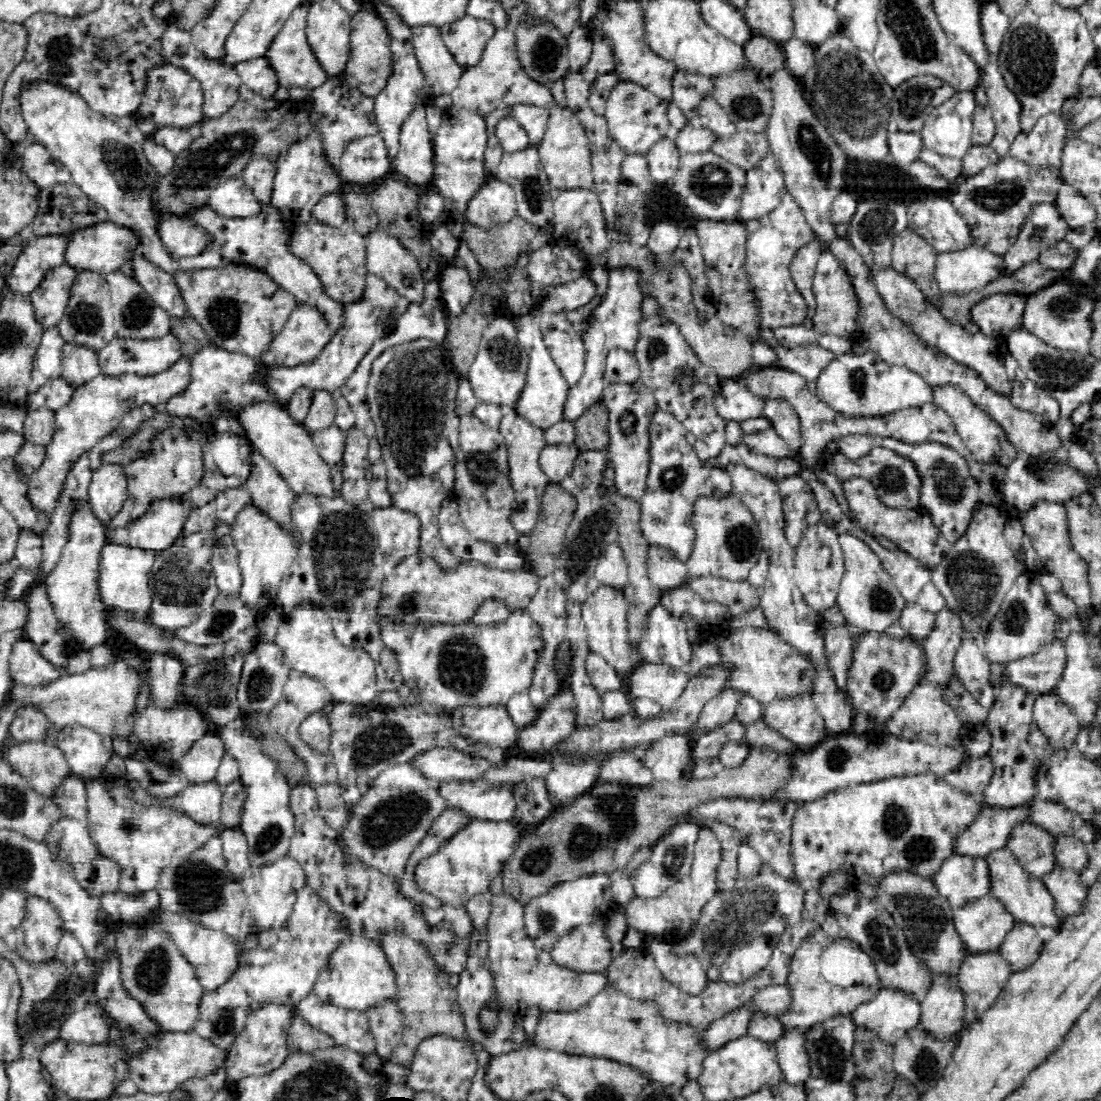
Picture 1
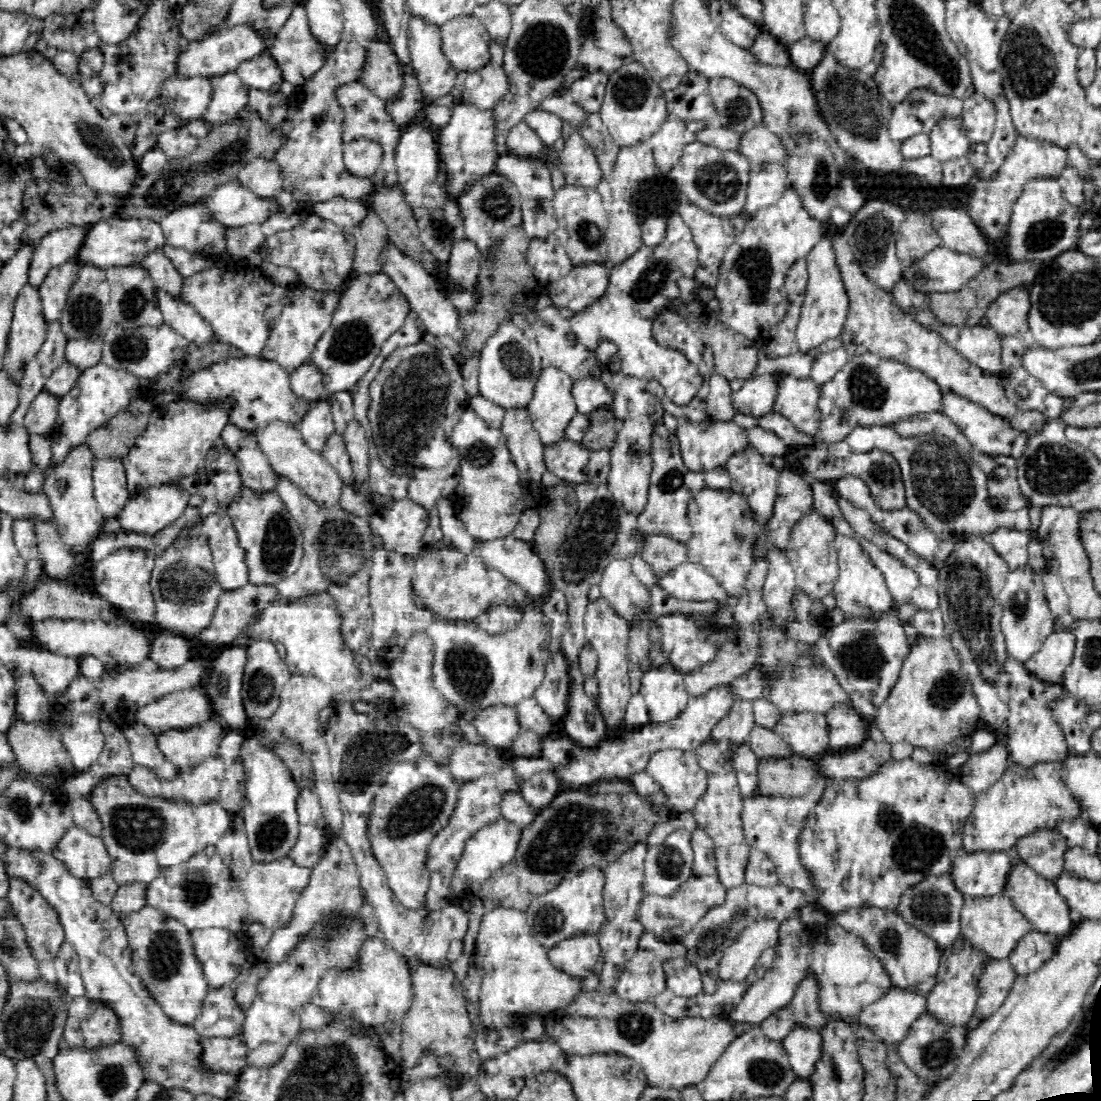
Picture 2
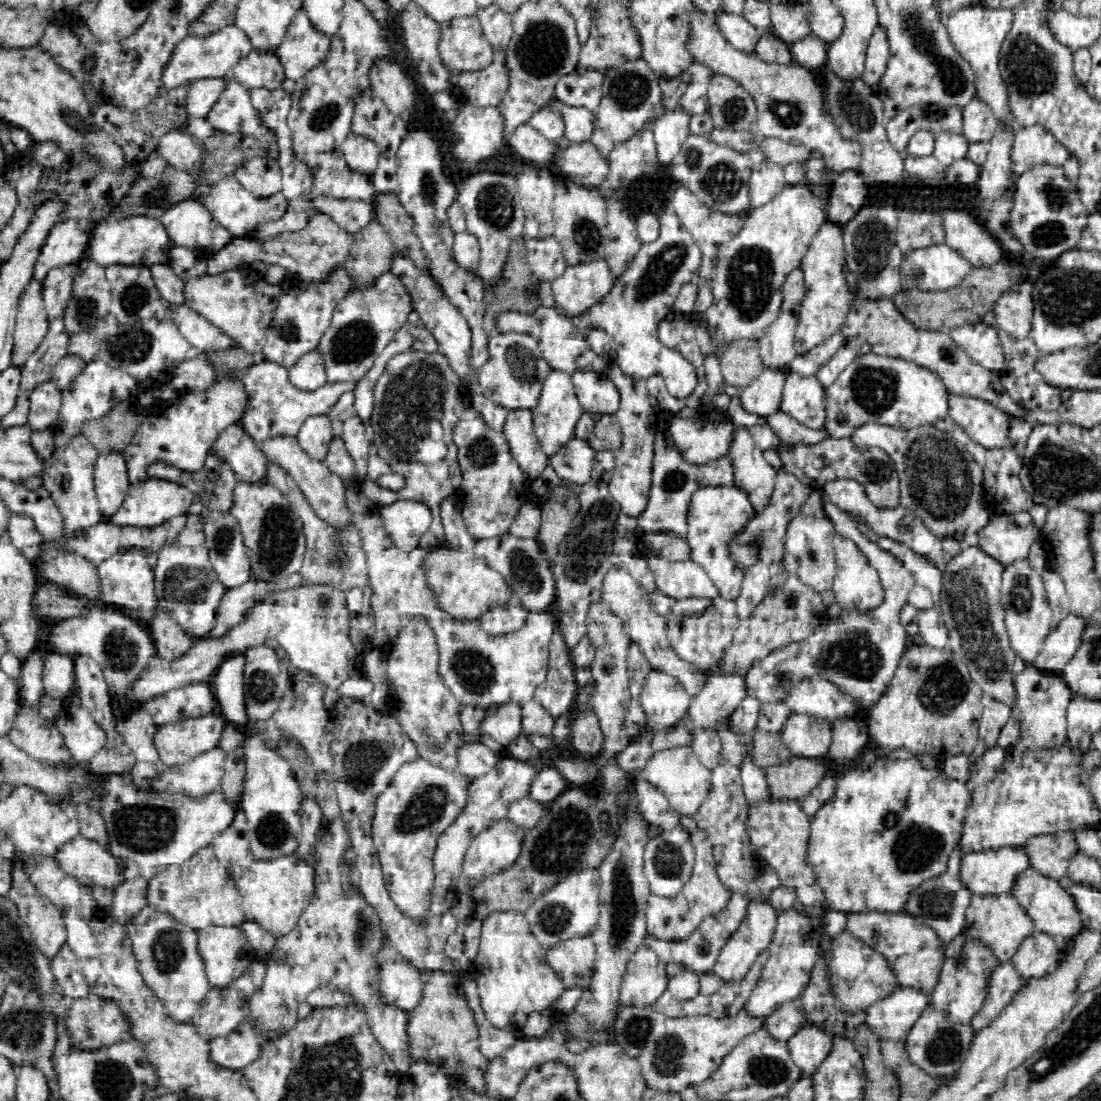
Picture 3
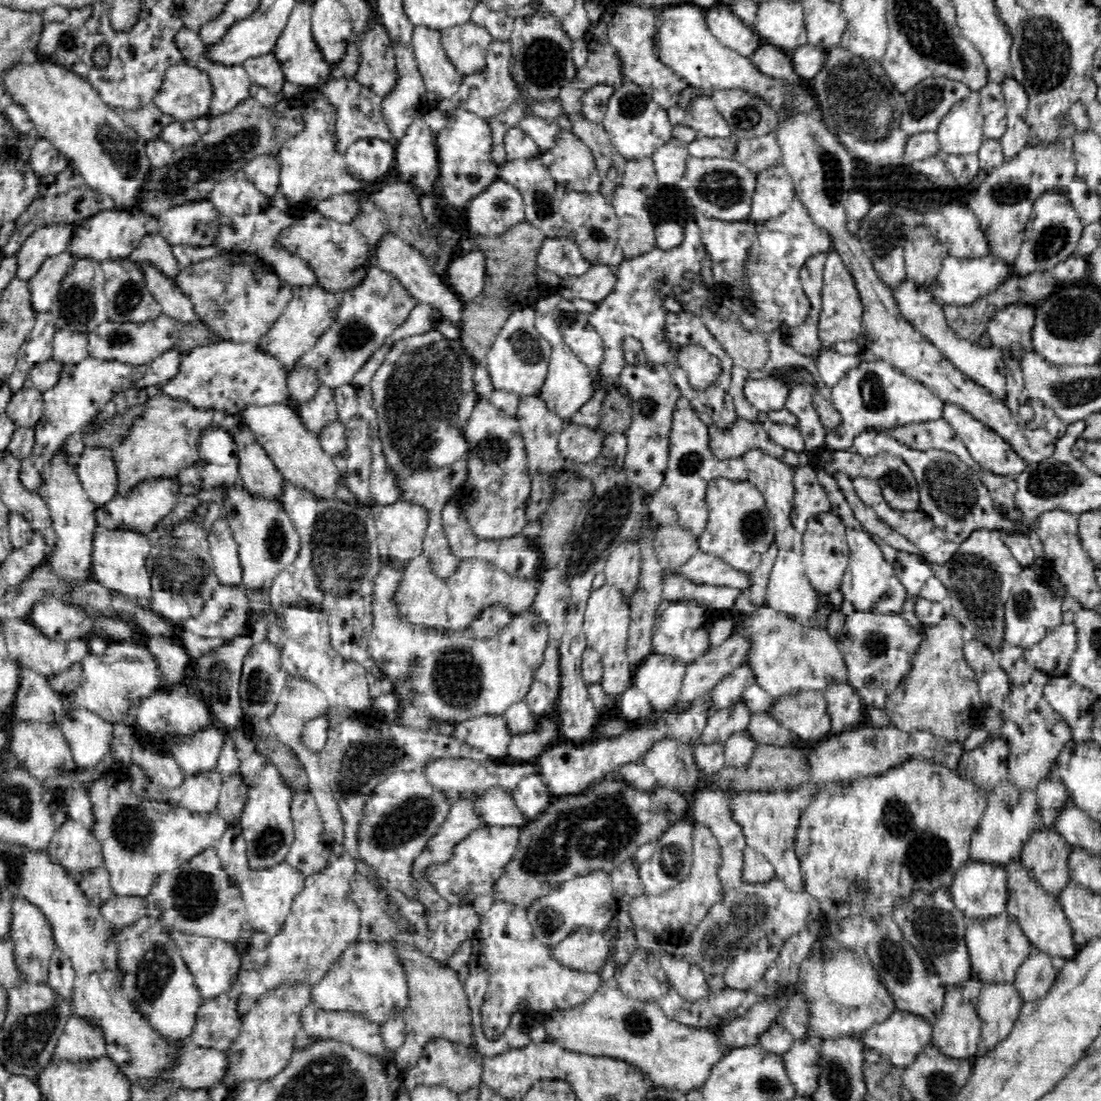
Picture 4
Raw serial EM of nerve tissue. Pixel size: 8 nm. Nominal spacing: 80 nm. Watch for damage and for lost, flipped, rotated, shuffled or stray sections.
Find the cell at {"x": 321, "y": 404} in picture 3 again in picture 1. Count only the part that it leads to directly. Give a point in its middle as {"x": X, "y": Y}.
{"x": 223, "y": 383}

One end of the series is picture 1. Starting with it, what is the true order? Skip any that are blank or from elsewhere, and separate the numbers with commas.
1, 4, 2, 3

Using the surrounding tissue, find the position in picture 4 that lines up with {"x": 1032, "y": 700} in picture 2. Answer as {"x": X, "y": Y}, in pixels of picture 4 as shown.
{"x": 1039, "y": 686}

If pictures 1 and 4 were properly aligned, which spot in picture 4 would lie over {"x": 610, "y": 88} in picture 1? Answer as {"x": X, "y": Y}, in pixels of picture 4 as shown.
{"x": 610, "y": 100}

